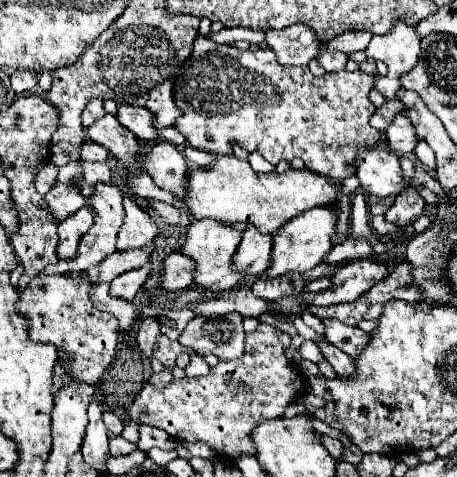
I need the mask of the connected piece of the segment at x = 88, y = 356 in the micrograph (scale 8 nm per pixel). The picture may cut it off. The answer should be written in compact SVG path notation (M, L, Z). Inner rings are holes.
M38 275L28 283L26 289L20 291L16 309L28 319L30 341L52 343L58 349L58 361L52 379L52 395L56 395L64 387L66 375L70 375L74 381L96 385L114 357L118 321L116 317L112 317L112 313L102 313L92 305L92 287L94 285L86 277Z

